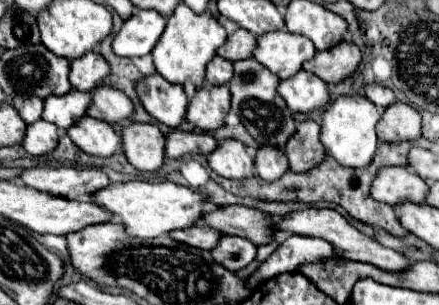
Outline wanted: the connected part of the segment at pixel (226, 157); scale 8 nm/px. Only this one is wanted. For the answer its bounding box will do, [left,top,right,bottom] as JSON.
[207,139,255,179]

